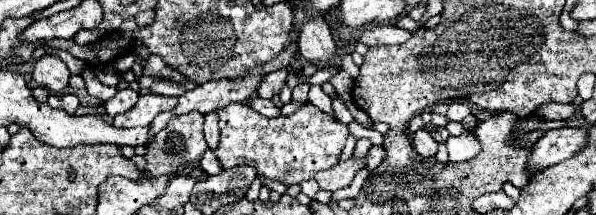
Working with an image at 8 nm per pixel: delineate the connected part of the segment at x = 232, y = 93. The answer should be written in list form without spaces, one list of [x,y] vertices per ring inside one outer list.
[[[292,42],[292,44],[290,44],[278,58],[274,58],[270,64],[266,64],[266,66],[262,66],[262,68],[254,68],[246,80],[206,82],[206,84],[202,84],[202,86],[196,86],[192,92],[184,92],[182,96],[178,96],[178,106],[176,106],[174,110],[162,112],[162,114],[158,114],[158,116],[154,118],[154,122],[152,122],[150,128],[148,128],[150,136],[156,136],[162,128],[166,128],[166,124],[170,122],[172,116],[188,114],[188,112],[192,112],[192,110],[198,110],[198,112],[202,112],[202,114],[208,114],[208,112],[212,112],[212,110],[216,110],[216,108],[220,108],[220,106],[224,106],[224,104],[228,104],[228,102],[246,102],[248,98],[252,98],[252,96],[256,94],[256,88],[260,86],[260,76],[262,76],[262,74],[268,74],[268,72],[274,72],[274,70],[280,70],[280,68],[288,68],[288,62],[296,56],[296,52],[298,52],[298,46],[296,46],[296,42]]]

